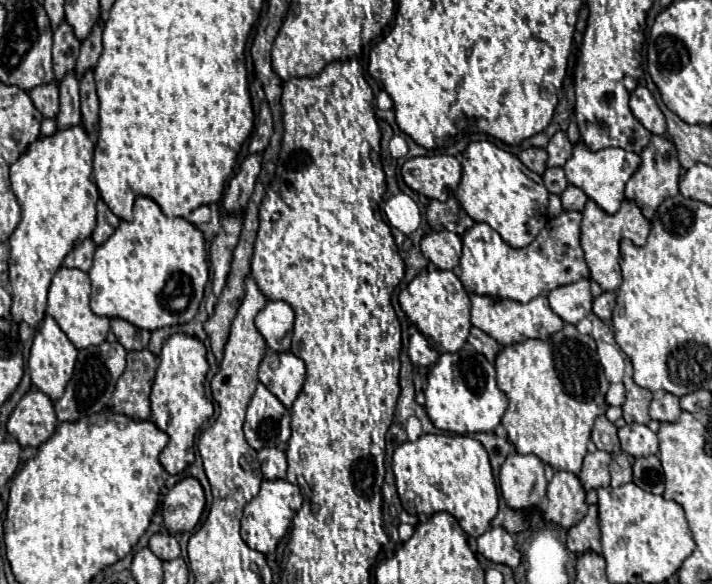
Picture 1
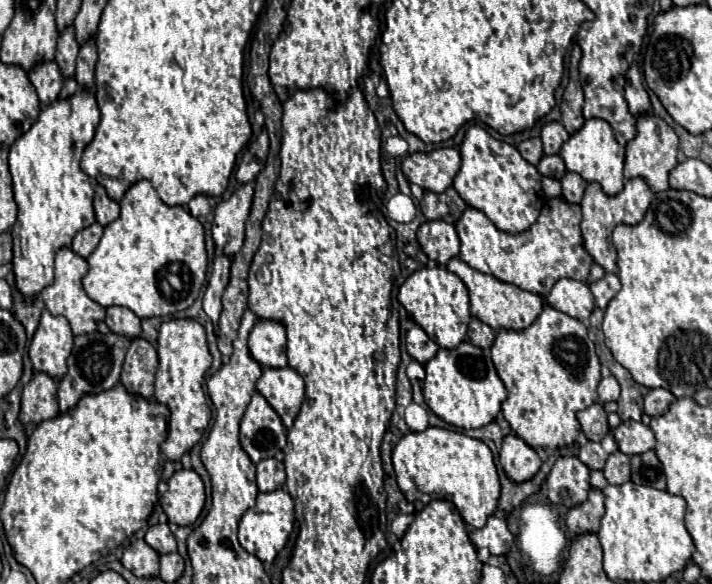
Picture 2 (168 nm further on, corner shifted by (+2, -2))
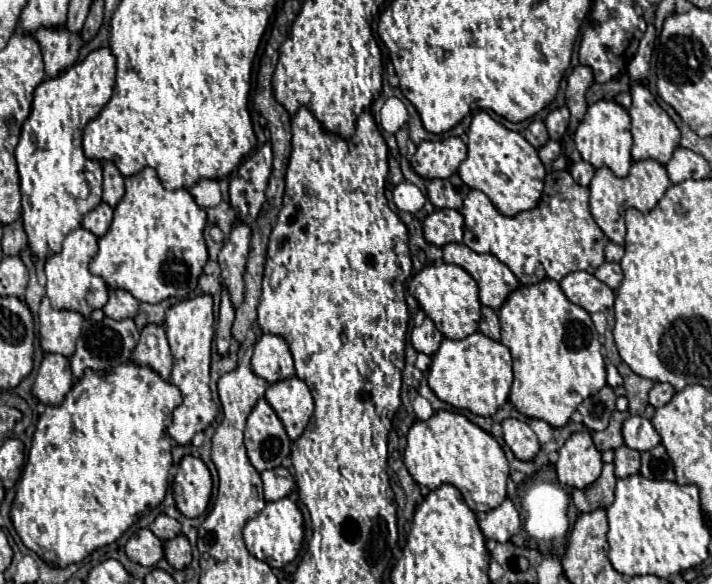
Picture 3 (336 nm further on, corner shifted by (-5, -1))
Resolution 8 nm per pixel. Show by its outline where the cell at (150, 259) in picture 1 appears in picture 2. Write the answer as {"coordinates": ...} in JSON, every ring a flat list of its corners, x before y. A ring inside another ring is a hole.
{"coordinates":[[137,181,121,199,121,215,105,227,97,249,89,255,89,273,83,277,83,289,101,307,127,307,139,319,169,317,185,311,199,297,207,273,207,251,203,225,183,207,167,207,149,181]]}

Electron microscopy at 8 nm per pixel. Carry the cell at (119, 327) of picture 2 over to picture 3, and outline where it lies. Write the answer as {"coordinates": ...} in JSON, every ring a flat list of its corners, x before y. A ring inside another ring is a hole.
{"coordinates":[[108,288,108,302,102,308,106,316,114,318,114,320,122,320,122,318,134,318,138,312,140,302,122,288]]}

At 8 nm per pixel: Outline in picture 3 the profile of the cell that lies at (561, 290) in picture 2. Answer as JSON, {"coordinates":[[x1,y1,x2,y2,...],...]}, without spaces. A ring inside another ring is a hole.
{"coordinates":[[570,272,564,276,564,294,570,302,582,306,586,312,610,310,614,306,614,290,600,282,590,272]]}

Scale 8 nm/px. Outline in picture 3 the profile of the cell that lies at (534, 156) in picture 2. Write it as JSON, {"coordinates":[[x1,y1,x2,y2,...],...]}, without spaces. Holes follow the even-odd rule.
{"coordinates":[[534,120,522,134,536,150,548,142,548,132,546,132,546,126,542,120]]}

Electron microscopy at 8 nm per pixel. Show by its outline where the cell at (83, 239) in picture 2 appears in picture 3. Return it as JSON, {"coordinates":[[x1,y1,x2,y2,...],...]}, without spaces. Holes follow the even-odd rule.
{"coordinates":[[100,202,94,210,90,210,84,220,82,220,82,226,90,232,94,232,96,236,104,236,106,230,110,228,110,222,112,222,112,206,108,206,106,202]]}

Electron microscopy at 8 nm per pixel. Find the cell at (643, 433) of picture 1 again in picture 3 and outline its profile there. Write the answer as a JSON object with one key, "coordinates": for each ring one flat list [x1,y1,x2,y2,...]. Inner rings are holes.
{"coordinates":[[630,416,622,424,622,436,624,436,626,446,630,446,638,452,650,450,656,444,660,444,660,434,652,426,652,422,644,416]]}

